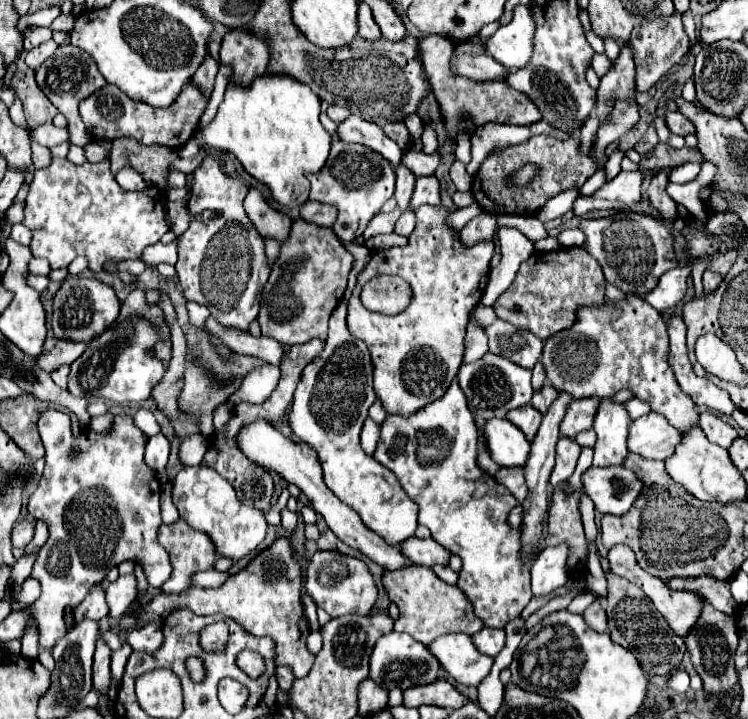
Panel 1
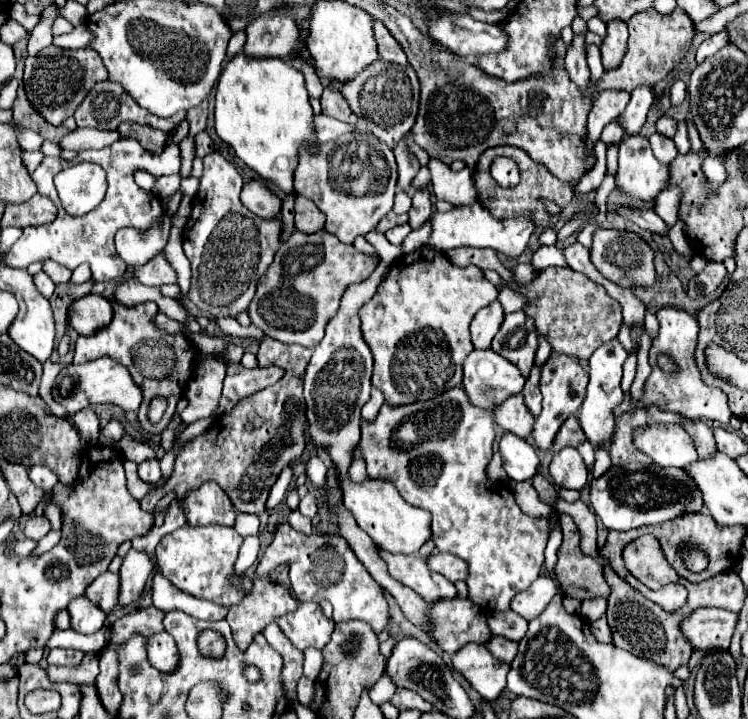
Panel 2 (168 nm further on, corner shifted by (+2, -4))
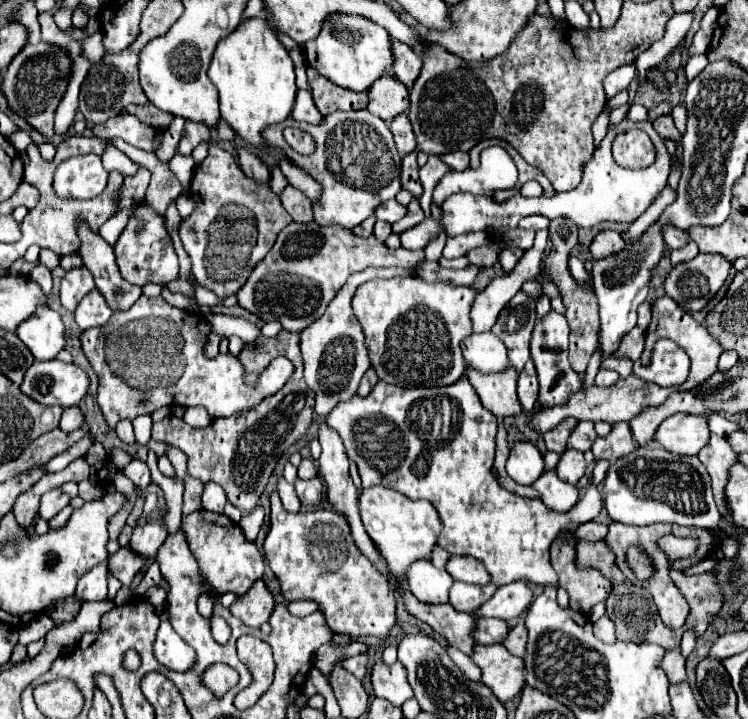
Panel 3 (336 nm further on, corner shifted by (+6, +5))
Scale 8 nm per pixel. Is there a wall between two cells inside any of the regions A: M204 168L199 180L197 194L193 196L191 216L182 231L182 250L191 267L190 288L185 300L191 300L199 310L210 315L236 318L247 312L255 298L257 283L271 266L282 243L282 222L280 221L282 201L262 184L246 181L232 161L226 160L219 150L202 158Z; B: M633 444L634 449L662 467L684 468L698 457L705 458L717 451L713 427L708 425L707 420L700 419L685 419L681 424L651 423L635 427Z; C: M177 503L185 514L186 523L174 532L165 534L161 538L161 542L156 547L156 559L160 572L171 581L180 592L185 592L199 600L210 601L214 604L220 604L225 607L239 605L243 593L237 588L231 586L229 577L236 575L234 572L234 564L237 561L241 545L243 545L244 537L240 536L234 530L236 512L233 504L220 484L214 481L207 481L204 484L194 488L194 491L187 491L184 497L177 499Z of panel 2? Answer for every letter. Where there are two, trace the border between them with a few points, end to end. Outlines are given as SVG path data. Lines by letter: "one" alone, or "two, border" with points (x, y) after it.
A: two, border (245, 180), (239, 195), (240, 201), (252, 213), (263, 219), (279, 219)
B: two, border (681, 424), (694, 445), (698, 456)
C: two, border (186, 523), (191, 526), (217, 524), (232, 527)

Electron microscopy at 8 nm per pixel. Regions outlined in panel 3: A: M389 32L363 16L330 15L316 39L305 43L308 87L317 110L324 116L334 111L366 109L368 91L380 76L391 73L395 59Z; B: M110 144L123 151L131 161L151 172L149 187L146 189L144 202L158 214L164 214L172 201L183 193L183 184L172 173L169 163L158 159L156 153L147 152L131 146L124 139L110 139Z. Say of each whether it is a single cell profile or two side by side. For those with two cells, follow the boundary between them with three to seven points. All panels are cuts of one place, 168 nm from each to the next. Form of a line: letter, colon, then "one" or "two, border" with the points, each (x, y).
A: two, border (308, 66), (312, 66), (320, 74), (339, 86), (356, 92), (367, 92)
B: one

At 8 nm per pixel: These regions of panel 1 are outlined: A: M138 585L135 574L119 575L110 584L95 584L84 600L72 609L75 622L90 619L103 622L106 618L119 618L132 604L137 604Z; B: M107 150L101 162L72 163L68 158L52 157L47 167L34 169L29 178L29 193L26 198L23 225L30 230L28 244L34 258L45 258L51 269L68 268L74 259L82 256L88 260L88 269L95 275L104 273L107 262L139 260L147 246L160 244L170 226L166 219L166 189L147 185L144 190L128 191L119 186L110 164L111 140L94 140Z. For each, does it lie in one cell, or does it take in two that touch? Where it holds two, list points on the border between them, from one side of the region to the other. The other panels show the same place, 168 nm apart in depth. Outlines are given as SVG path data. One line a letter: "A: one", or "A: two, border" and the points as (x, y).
A: two, border (105, 583), (104, 592), (109, 610), (108, 615)
B: one

